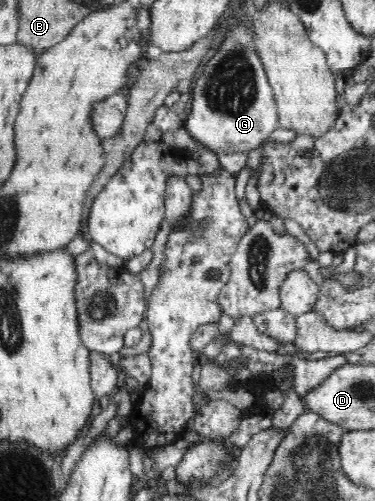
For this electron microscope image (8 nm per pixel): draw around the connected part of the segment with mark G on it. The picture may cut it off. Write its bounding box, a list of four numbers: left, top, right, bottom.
[182,20,280,152]

